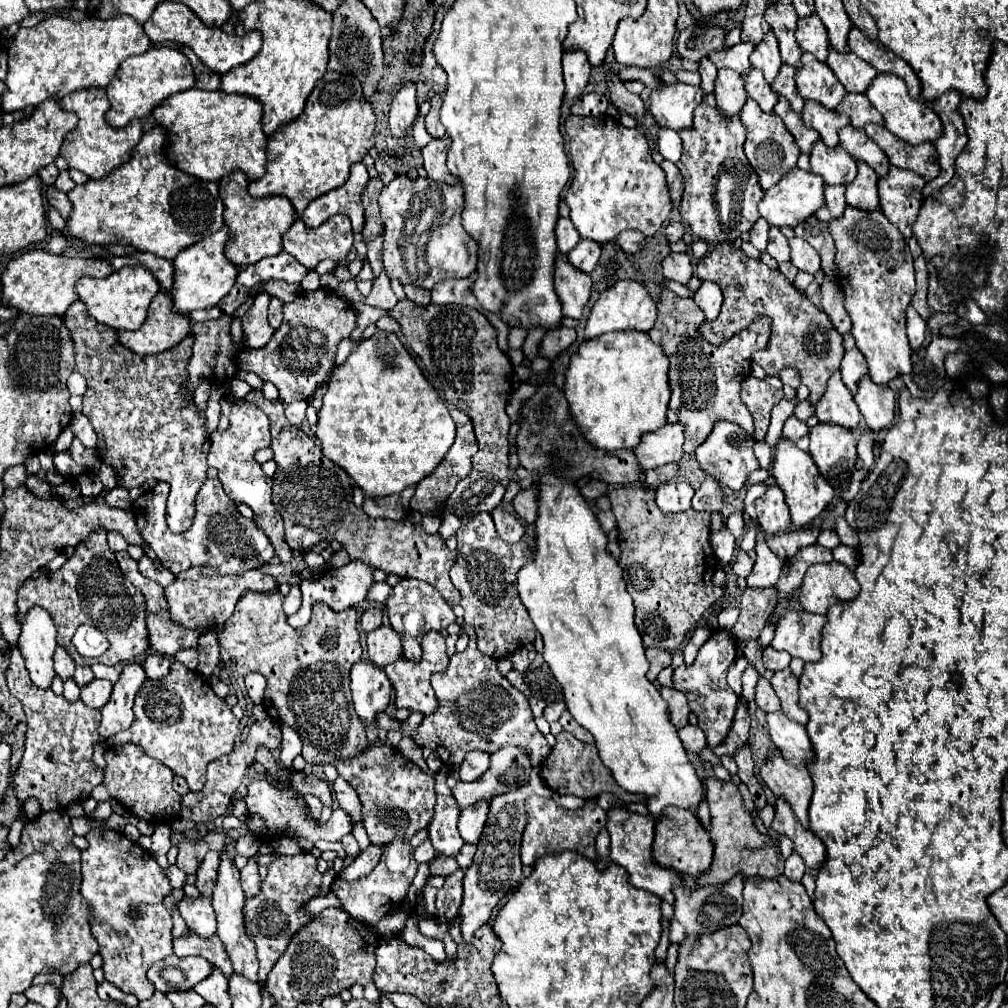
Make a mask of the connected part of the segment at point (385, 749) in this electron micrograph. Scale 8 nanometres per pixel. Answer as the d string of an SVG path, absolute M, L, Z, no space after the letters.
M387 744L369 746L359 756L337 760L335 766L339 776L343 776L359 794L363 822L371 844L385 846L393 840L411 840L419 830L431 824L435 808L433 776L405 760L397 748Z

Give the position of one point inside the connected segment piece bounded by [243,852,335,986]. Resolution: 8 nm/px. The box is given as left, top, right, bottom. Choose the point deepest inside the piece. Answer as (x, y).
(278, 911)

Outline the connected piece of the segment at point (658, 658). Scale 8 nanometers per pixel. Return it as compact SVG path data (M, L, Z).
M647 648L647 660L649 660L649 672L647 672L647 678L651 682L657 680L657 674L667 668L671 664L671 654L669 652L663 652L663 648Z

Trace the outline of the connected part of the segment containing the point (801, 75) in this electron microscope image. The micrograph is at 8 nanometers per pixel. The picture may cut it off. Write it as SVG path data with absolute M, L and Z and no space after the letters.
M809 52L801 56L801 62L803 66L795 74L799 94L803 98L821 102L829 110L835 110L835 106L845 96L845 88L839 84L839 80L835 80L831 68L825 62L815 60L815 56Z

